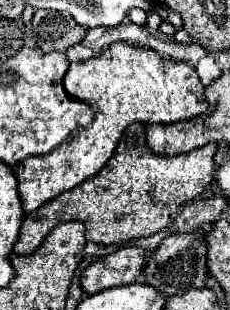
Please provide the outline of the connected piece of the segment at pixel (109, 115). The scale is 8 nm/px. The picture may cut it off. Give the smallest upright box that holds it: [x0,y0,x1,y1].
[16,43,208,213]

